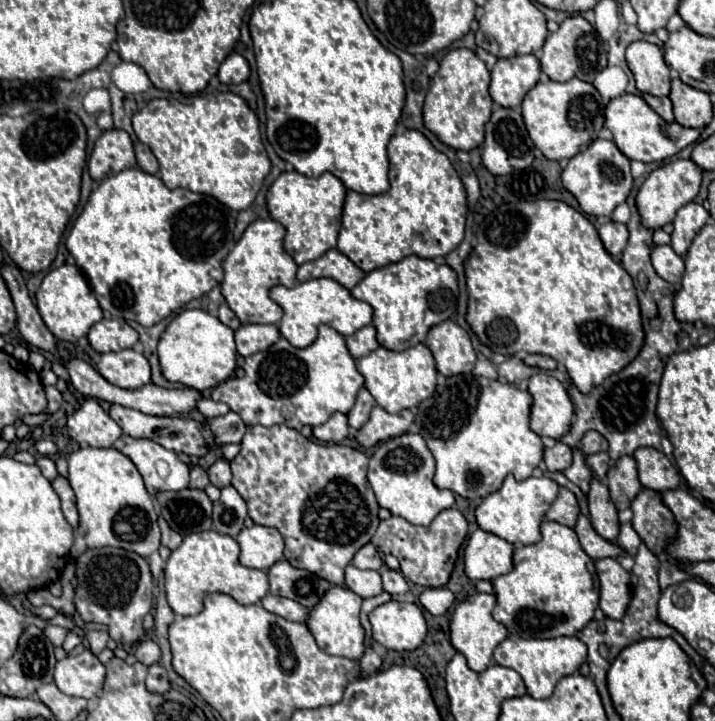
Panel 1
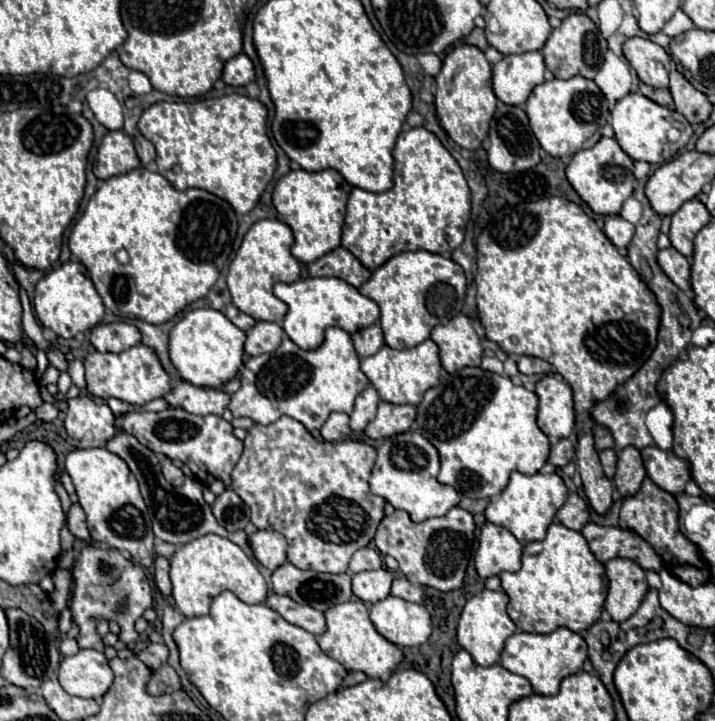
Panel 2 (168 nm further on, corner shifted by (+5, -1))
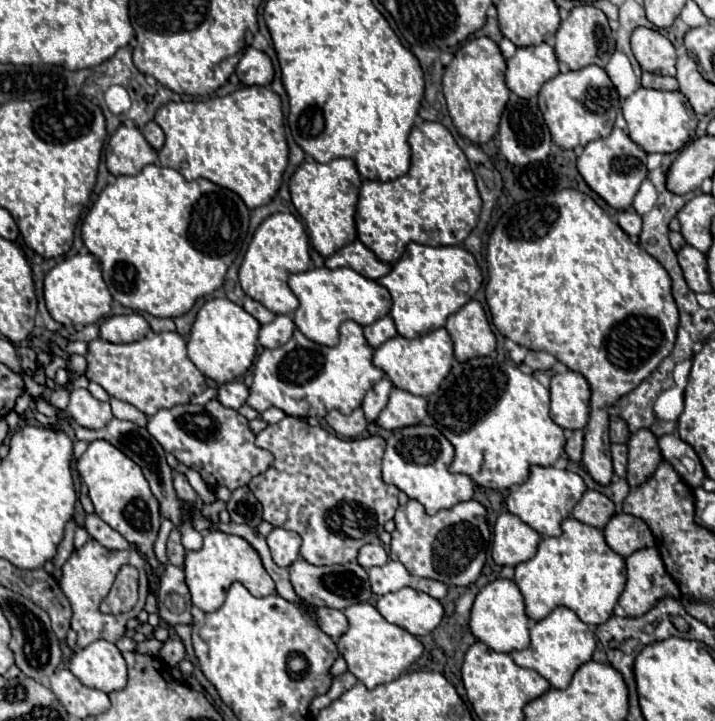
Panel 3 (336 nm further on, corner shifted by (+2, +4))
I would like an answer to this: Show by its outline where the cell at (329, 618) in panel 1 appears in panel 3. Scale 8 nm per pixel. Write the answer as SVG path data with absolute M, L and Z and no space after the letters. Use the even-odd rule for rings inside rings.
M370 603L350 605L344 609L344 615L348 619L348 629L338 639L338 651L344 657L348 671L356 675L368 689L394 681L422 655L424 649L422 643L408 631L400 629L398 625L388 623L374 605Z

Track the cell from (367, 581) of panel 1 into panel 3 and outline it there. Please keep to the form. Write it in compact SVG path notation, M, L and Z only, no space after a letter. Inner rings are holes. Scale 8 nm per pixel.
M388 561L382 567L372 567L372 569L368 569L368 575L370 575L372 591L376 595L386 595L390 591L398 591L412 583L410 573L398 561Z

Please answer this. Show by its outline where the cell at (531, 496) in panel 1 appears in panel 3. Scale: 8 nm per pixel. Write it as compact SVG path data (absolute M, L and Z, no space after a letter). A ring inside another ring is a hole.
M530 467L530 477L526 483L518 485L516 491L512 491L506 499L506 509L508 513L520 517L528 527L538 531L542 537L546 535L560 535L560 523L570 517L570 511L586 491L586 485L580 475L566 471L566 469L556 469L556 467Z

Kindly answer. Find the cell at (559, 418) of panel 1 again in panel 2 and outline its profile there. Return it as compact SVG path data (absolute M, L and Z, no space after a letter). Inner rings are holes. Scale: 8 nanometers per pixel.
M543 376L535 388L539 396L537 424L547 436L567 438L575 432L575 410L571 386L553 376Z

